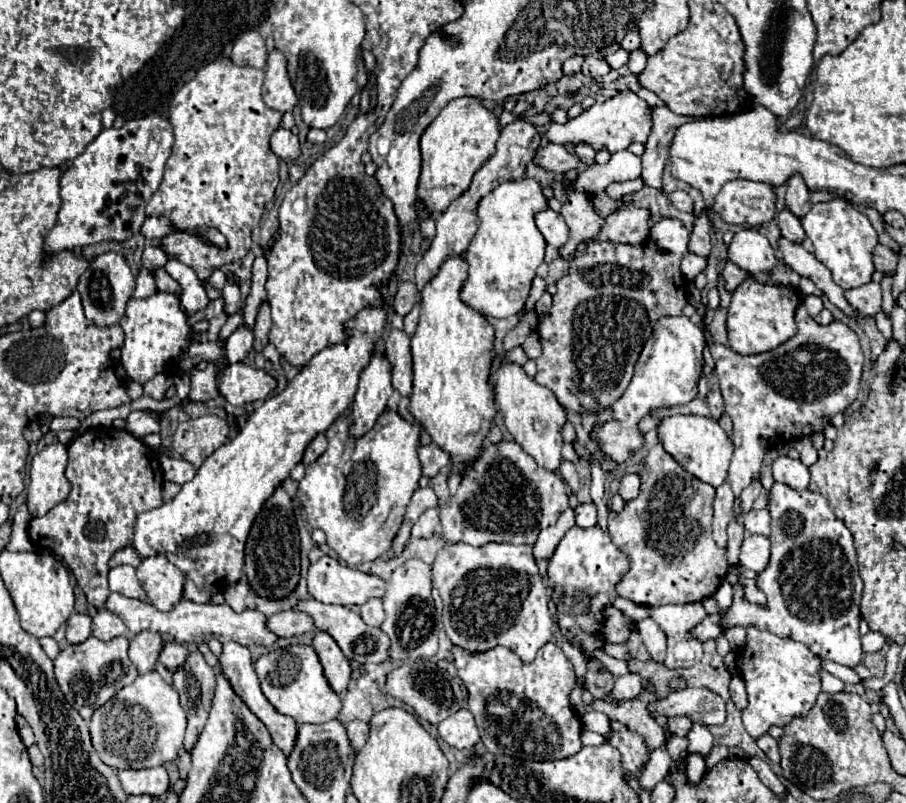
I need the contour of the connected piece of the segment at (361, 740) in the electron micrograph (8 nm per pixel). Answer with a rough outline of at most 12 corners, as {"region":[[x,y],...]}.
{"region":[[351,720],[347,734],[355,752],[359,752],[369,736],[369,724]]}

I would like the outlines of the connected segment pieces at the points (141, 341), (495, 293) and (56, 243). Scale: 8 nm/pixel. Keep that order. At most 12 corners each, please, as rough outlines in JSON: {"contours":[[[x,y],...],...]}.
{"contours":[[[179,296],[131,298],[121,364],[145,384],[189,346]],[[533,178],[479,202],[461,300],[487,318],[523,310],[545,252]],[[163,114],[105,128],[61,178],[47,254],[139,232]]]}

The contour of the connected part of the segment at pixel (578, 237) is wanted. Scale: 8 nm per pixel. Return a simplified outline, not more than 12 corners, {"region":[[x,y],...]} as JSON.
{"region":[[571,192],[561,208],[571,234],[559,252],[571,254],[603,226],[591,196]]}

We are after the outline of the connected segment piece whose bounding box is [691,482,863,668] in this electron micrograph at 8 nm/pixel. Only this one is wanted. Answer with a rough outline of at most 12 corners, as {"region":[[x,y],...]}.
{"region":[[769,492],[771,562],[691,636],[755,626],[861,662],[863,582],[827,500]]}

